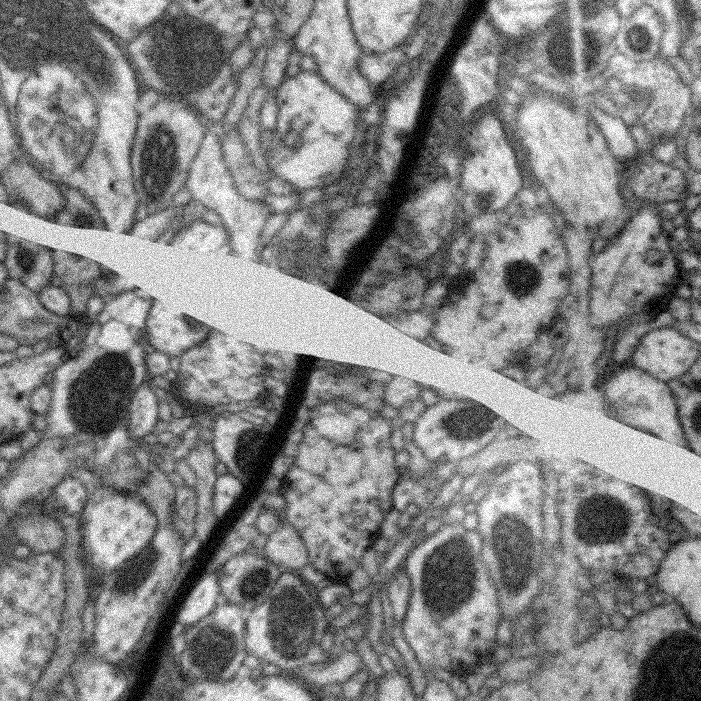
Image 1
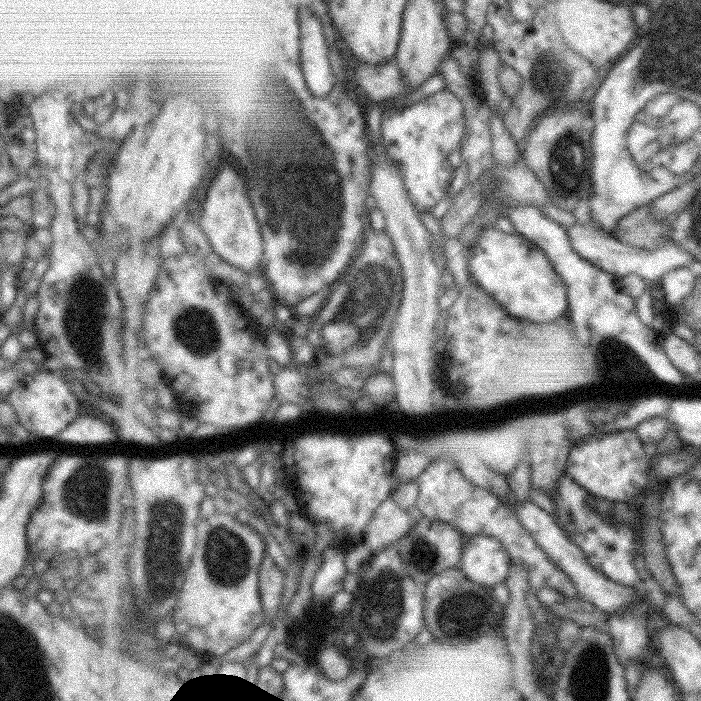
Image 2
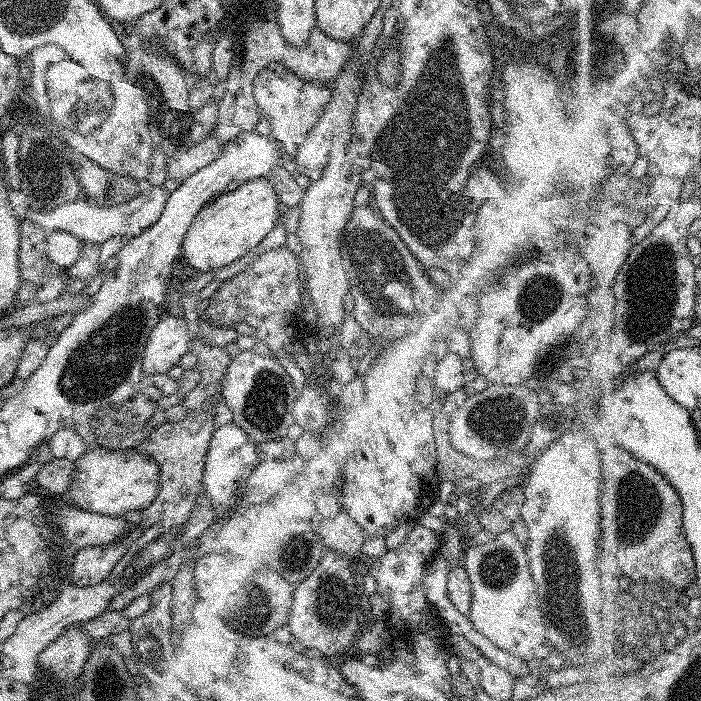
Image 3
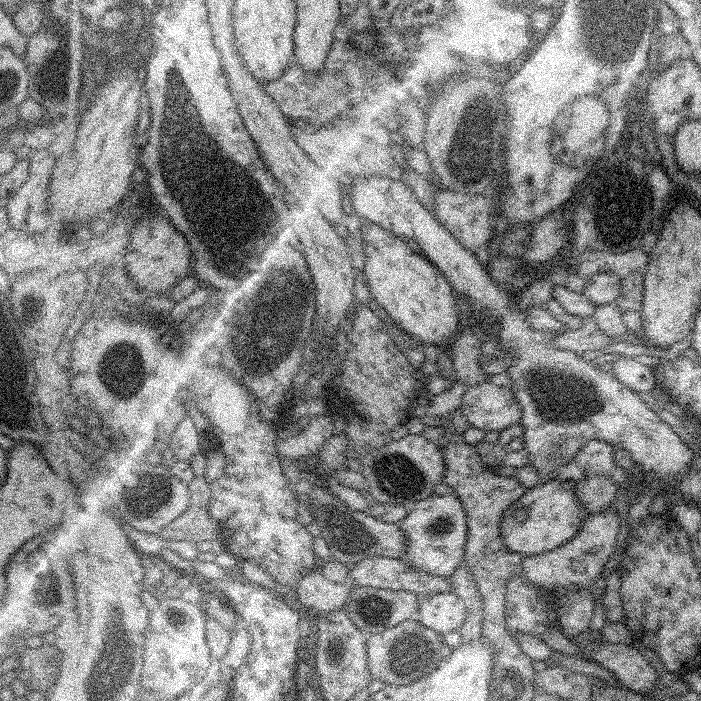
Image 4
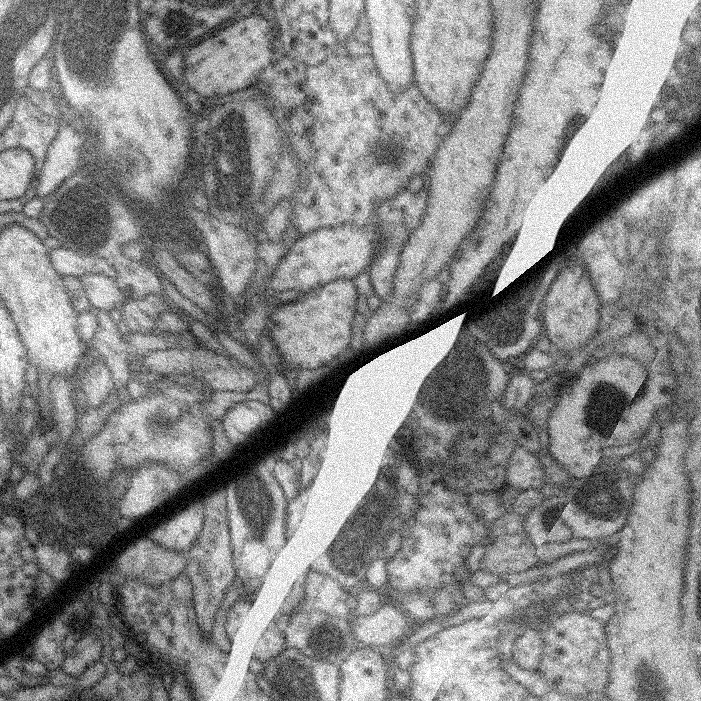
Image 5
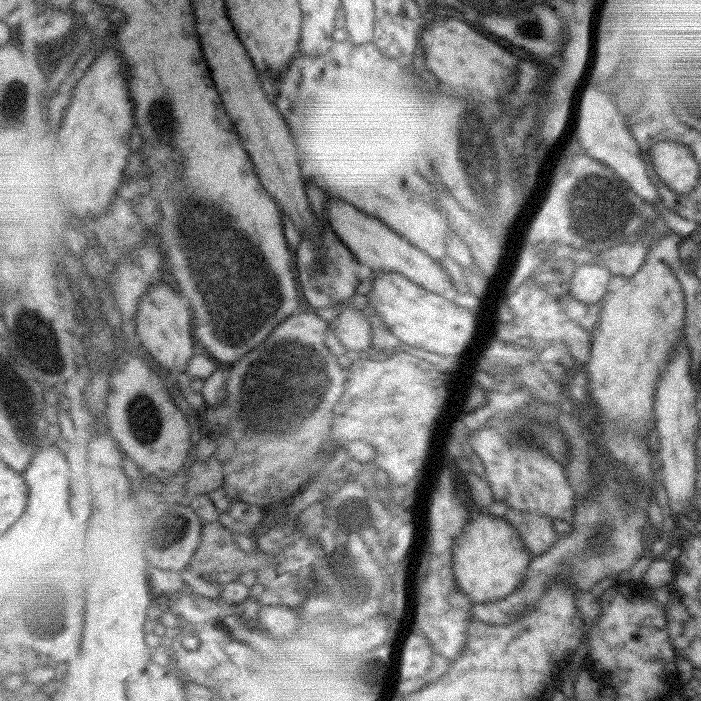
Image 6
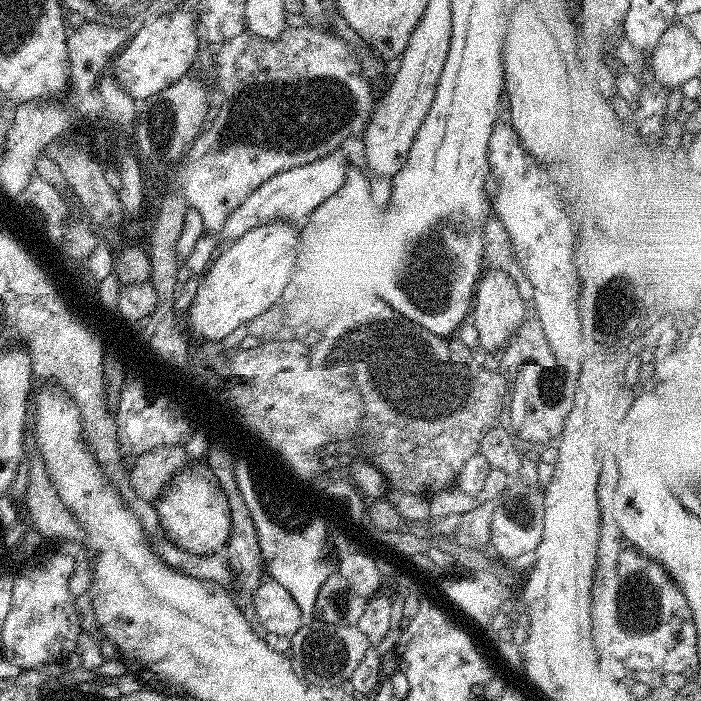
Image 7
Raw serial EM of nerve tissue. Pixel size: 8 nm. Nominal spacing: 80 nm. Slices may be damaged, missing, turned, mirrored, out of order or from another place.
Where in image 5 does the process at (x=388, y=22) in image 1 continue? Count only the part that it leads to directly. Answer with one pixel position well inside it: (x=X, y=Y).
(x=451, y=33)

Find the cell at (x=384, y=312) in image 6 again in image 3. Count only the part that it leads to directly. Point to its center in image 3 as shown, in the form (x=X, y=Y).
(x=226, y=230)

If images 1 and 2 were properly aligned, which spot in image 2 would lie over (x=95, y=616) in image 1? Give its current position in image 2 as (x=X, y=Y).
(x=629, y=534)

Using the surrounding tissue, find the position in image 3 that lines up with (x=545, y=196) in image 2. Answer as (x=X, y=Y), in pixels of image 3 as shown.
(x=197, y=158)

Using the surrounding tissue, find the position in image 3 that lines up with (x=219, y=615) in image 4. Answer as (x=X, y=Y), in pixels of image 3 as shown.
(x=455, y=565)

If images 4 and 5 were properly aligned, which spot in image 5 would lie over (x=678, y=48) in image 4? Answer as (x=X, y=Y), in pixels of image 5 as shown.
(x=33, y=95)

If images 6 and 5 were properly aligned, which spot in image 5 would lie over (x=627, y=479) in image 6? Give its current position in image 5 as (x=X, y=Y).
(x=68, y=453)

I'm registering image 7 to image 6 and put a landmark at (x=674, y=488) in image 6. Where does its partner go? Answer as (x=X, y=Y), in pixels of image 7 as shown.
(x=10, y=430)

